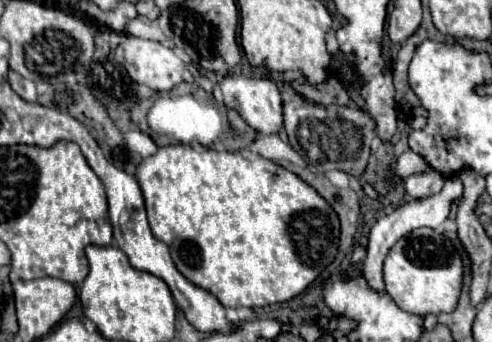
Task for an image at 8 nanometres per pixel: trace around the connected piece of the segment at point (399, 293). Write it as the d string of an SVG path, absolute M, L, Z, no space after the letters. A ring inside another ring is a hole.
M419 228L419 230L413 230L411 234L403 236L401 240L397 240L397 244L391 248L391 252L385 258L385 290L393 298L393 302L405 312L419 314L419 316L451 312L451 310L455 310L455 302L461 294L461 286L463 286L461 258L455 254L453 244L431 228Z

